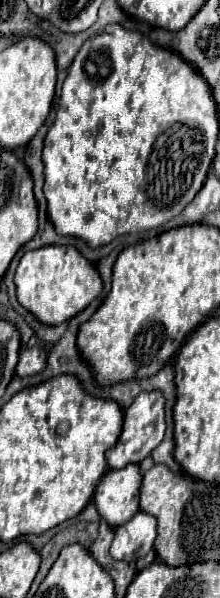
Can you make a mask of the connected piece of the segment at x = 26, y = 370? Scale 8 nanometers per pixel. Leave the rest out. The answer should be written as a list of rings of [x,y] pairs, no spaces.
[[[42,345],[30,347],[20,351],[18,357],[18,365],[16,365],[16,375],[18,377],[28,377],[28,375],[36,375],[46,367],[46,349]]]

